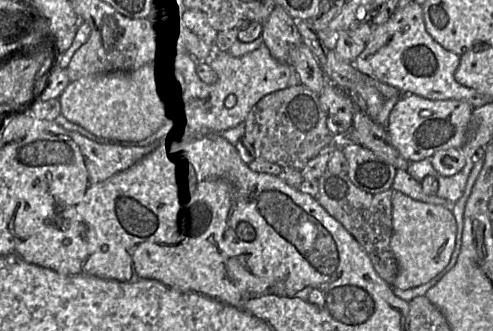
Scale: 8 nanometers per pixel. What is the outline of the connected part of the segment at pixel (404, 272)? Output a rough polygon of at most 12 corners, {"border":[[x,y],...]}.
{"border":[[392,194],[392,287],[428,283],[456,246],[452,210]]}

